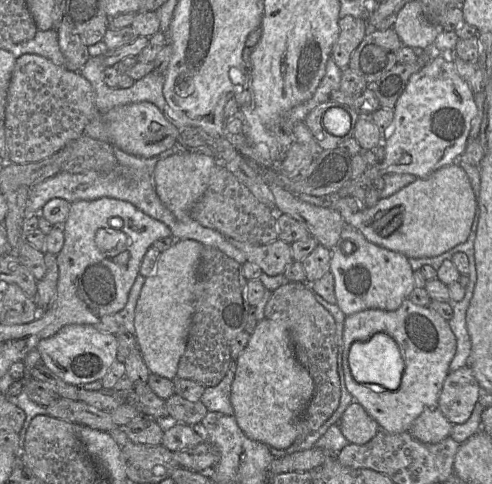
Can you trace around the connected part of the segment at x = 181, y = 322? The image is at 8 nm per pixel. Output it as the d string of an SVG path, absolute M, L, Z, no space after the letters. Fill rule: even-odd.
M192 239L176 240L172 246L162 251L158 257L155 272L145 278L135 308L135 337L138 349L151 374L177 379L177 369L183 355L195 310L195 285L198 280L198 267L205 245Z

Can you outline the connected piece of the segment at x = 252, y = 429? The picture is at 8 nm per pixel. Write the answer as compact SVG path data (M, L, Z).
M266 317L259 321L236 365L231 404L237 424L249 439L287 449L299 438L299 423L312 399L314 381L296 358L286 322Z

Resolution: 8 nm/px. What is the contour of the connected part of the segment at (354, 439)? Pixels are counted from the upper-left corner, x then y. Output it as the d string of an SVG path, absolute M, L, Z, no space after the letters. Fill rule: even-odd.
M356 401L346 408L339 424L348 442L357 445L369 442L380 429L378 423Z

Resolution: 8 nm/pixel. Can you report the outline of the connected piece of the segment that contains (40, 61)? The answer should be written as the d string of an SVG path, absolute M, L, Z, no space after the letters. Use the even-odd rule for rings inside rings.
M40 55L20 56L6 98L5 138L9 160L25 164L50 157L83 135L96 112L93 87L81 73L60 67Z

